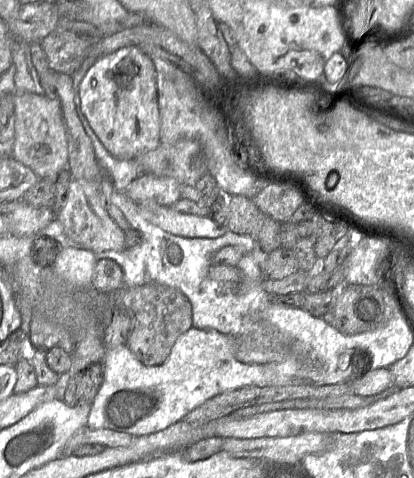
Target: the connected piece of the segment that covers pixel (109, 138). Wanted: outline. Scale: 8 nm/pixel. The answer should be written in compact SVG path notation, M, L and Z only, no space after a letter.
M128 45L98 58L77 86L80 111L108 152L120 160L132 160L160 144L160 116L156 96L155 70L150 58Z

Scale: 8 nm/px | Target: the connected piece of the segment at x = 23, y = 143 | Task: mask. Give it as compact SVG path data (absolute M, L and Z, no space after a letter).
M14 92L15 131L13 148L10 156L30 168L39 178L54 178L68 166L67 129L58 99L43 93Z

